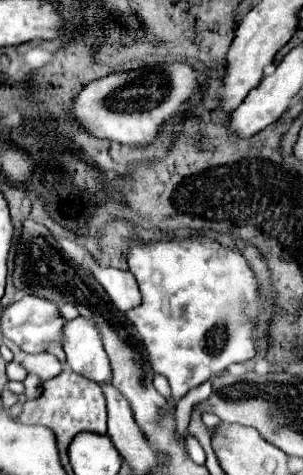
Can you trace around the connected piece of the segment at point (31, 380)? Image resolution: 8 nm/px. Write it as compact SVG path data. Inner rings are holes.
M28 374L26 380L24 380L24 386L26 386L24 394L26 394L30 400L32 400L32 398L38 398L38 396L42 394L42 380L40 380L36 374Z

